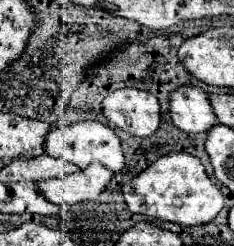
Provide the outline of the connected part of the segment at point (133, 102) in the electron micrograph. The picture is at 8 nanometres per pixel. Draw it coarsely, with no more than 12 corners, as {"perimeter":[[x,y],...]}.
{"perimeter":[[138,88],[106,96],[112,126],[142,138],[162,122],[158,98]]}

